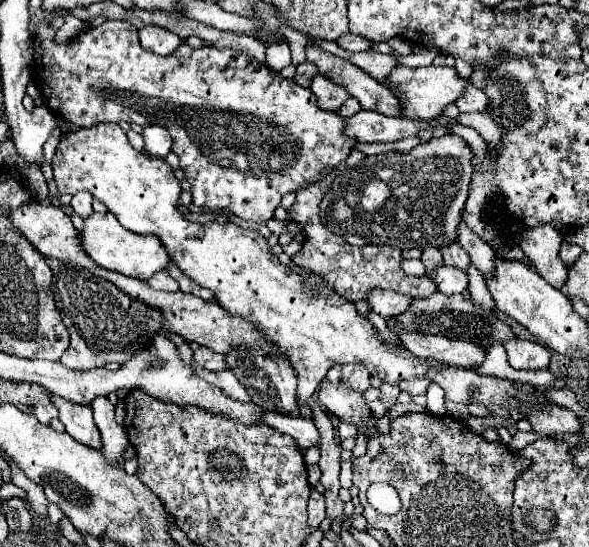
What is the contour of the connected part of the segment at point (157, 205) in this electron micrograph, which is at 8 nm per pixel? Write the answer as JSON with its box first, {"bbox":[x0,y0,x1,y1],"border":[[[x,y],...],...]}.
{"bbox":[53,123,545,419],"border":[[[99,123],[95,127],[89,129],[77,129],[71,133],[63,133],[57,153],[53,157],[53,173],[55,173],[55,181],[59,187],[59,193],[69,193],[75,195],[77,191],[89,191],[95,199],[99,199],[115,217],[117,221],[127,227],[133,233],[139,235],[155,235],[161,245],[167,249],[173,265],[177,265],[185,275],[189,275],[197,285],[213,291],[217,303],[221,303],[223,309],[227,309],[233,315],[241,315],[253,323],[257,323],[269,341],[281,345],[281,349],[289,355],[293,369],[297,371],[299,377],[299,389],[297,389],[297,399],[299,403],[299,413],[307,419],[313,419],[313,413],[307,407],[307,399],[311,399],[311,395],[317,391],[321,379],[327,375],[327,371],[341,363],[357,363],[361,361],[363,365],[367,365],[373,373],[377,373],[383,381],[387,383],[397,383],[401,387],[401,391],[409,391],[411,395],[421,395],[425,393],[427,385],[431,381],[439,383],[445,389],[445,397],[449,401],[455,403],[469,403],[471,393],[473,393],[473,401],[475,403],[495,403],[501,407],[507,407],[507,397],[517,399],[517,407],[521,417],[525,417],[525,407],[527,405],[535,405],[541,407],[545,401],[541,399],[541,395],[535,395],[535,391],[529,393],[519,393],[513,389],[513,385],[509,381],[503,381],[499,377],[487,377],[487,375],[477,375],[471,369],[457,369],[457,367],[447,367],[445,371],[435,371],[431,367],[427,367],[427,363],[423,359],[413,357],[411,353],[403,351],[393,351],[389,347],[383,345],[383,341],[377,337],[375,327],[363,319],[357,309],[355,303],[343,299],[333,285],[329,285],[327,281],[323,281],[321,275],[315,275],[309,269],[295,269],[297,265],[283,265],[279,261],[277,255],[271,253],[271,247],[267,243],[267,239],[255,231],[245,231],[239,225],[235,225],[233,221],[227,223],[193,223],[189,219],[185,219],[183,213],[179,213],[179,197],[181,197],[181,183],[177,181],[173,169],[169,167],[169,163],[163,157],[153,157],[145,151],[135,151],[133,145],[129,143],[125,131],[117,125],[117,123]]]}

